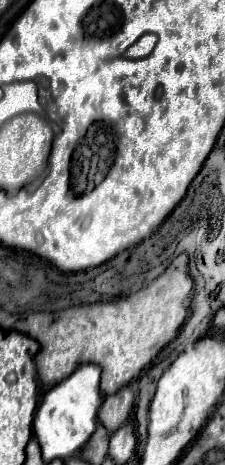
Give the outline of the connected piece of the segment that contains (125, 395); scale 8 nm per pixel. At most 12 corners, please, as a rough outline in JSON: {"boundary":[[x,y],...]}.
{"boundary":[[132,389],[104,397],[98,419],[114,433],[130,417]]}

